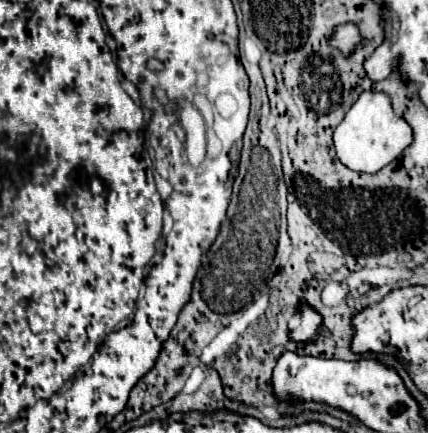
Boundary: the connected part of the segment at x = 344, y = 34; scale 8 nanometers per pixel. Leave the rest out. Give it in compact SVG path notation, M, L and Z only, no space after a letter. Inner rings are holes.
M344 24L334 30L332 46L340 48L344 54L350 54L360 44L360 32L354 24Z

